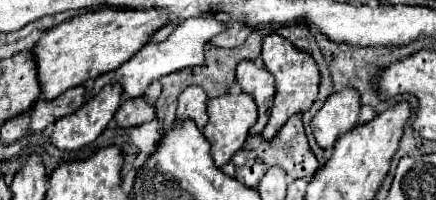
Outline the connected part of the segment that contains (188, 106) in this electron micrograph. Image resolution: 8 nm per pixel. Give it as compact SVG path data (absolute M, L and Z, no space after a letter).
M186 87L182 91L182 95L178 97L176 121L180 123L180 121L190 119L198 125L198 129L204 129L204 125L208 123L206 103L208 103L208 97L206 97L202 87Z

